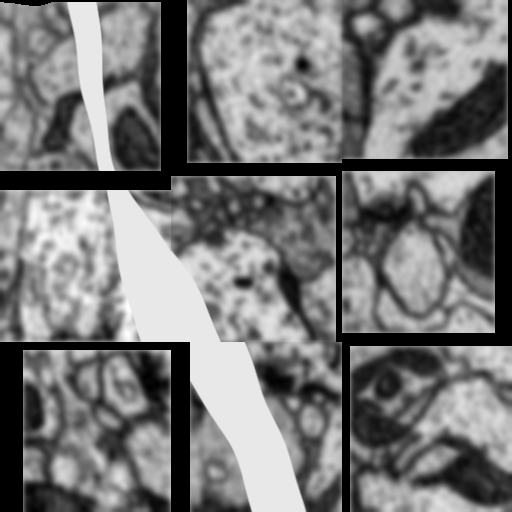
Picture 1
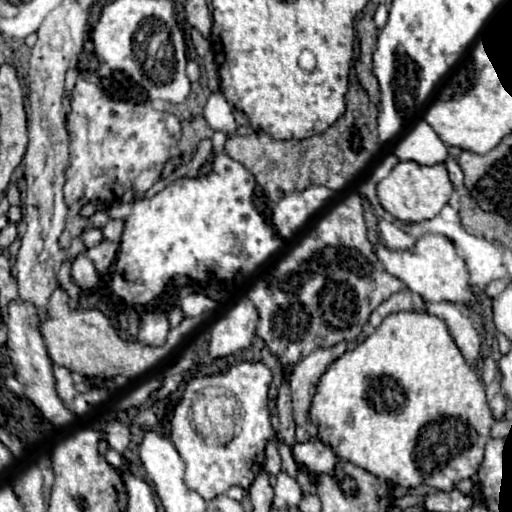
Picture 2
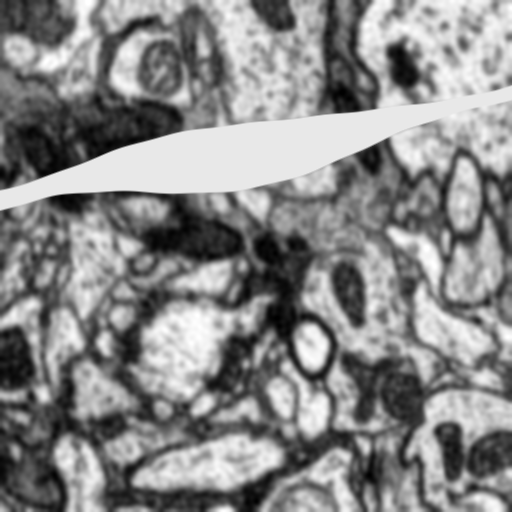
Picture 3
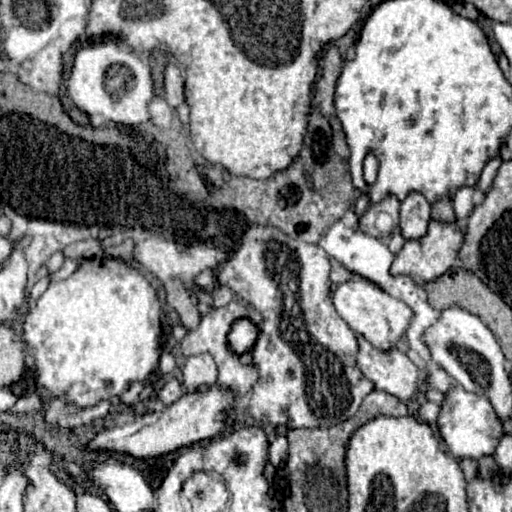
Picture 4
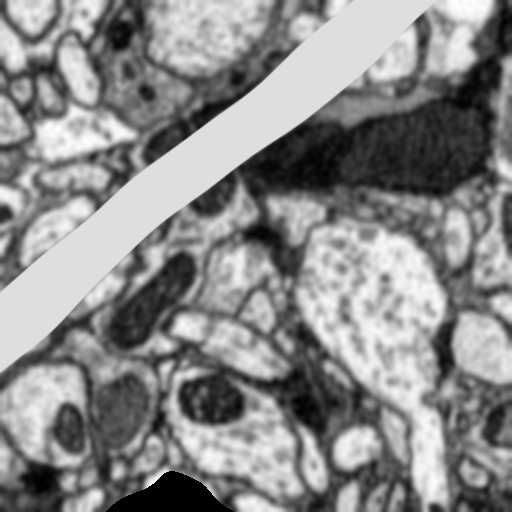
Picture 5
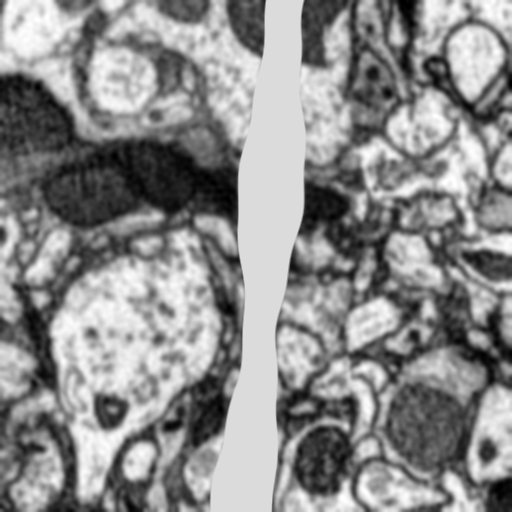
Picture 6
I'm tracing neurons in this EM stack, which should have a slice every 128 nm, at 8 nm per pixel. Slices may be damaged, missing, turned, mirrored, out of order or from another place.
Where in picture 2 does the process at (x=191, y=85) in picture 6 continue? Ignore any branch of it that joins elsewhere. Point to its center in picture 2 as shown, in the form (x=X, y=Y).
(x=197, y=11)

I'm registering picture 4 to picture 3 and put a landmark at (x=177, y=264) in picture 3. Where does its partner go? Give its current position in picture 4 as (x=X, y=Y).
(x=121, y=233)

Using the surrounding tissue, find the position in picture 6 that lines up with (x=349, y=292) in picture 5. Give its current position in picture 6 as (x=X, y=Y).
(x=165, y=337)

